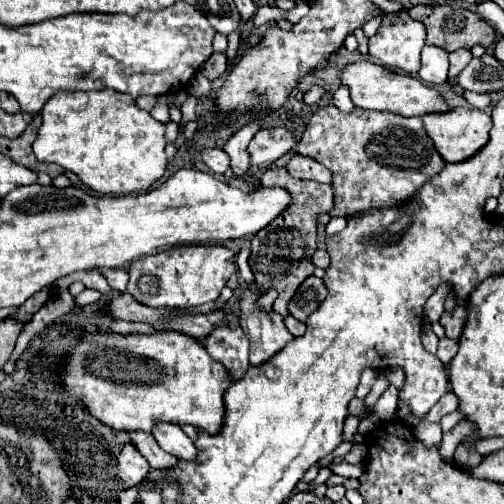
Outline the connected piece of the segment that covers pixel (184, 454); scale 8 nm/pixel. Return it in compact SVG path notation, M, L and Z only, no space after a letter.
M159 422L159 424L155 424L155 428L153 428L151 434L153 434L153 438L157 440L157 444L165 452L173 454L179 460L191 460L197 454L197 448L191 442L191 438L187 438L185 432L179 426L175 426L175 424Z

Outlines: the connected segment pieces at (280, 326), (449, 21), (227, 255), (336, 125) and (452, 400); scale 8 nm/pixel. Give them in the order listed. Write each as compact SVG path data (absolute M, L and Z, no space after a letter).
M251 284L241 292L241 300L239 300L239 308L241 308L239 320L243 324L245 334L251 340L249 362L253 366L267 362L279 350L283 350L287 342L293 340L293 334L289 334L289 330L285 328L281 314L277 314L277 312L265 314L257 306L259 296L263 296L263 294L265 292L257 284Z
M429 4L429 6L413 6L409 10L409 16L413 20L419 20L425 24L427 28L427 44L431 46L439 46L447 52L455 52L459 48L467 48L471 50L473 46L491 46L497 38L495 28L491 24L487 24L485 20L481 20L475 12L465 10L459 4Z
M189 244L143 256L129 268L129 294L145 306L159 308L193 308L213 302L231 274L237 272L235 252L217 244Z
M333 104L319 108L311 116L301 140L295 146L295 152L317 160L331 172L333 208L329 216L345 216L345 218L363 210L371 210L371 208L401 206L405 200L413 198L415 192L419 192L419 188L429 180L431 174L437 174L445 166L431 138L423 130L421 118L403 118L389 112L359 110L359 108L351 114L345 114Z
M447 390L447 394L431 408L431 412L423 420L427 420L427 422L439 422L445 414L457 410L457 406L459 406L459 398L455 396L453 390Z

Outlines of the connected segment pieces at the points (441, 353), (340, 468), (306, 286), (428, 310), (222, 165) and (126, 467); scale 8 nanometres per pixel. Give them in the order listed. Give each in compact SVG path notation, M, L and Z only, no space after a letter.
M441 338L439 340L439 348L437 348L437 358L441 362L451 362L453 356L457 354L457 348L459 348L459 342L457 340L451 340L451 338Z
M342 461L336 464L332 463L329 467L334 474L344 476L346 478L358 479L364 472L364 466L362 463L349 464Z
M309 276L297 290L297 298L293 296L291 302L289 302L289 314L293 318L297 318L299 322L305 322L307 316L323 302L323 298L327 296L325 294L327 288L323 284L323 280L315 278L315 276Z
M443 284L443 286L439 286L437 288L437 292L427 300L427 304L425 304L425 314L423 314L423 318L427 320L427 322L437 322L439 320L439 316L443 314L443 302L445 302L445 296L449 294L449 284Z
M211 148L211 150L203 150L203 162L215 172L215 174L223 174L225 170L229 170L229 156L219 150L219 148Z
M125 444L117 456L117 476L125 488L137 486L149 472L147 460L135 450L135 446Z

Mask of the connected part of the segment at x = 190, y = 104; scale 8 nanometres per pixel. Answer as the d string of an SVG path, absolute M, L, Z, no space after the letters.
M189 94L188 99L184 102L184 104L181 106L182 111L182 120L180 122L180 129L184 129L185 125L188 121L196 119L196 105L197 105L197 98Z

